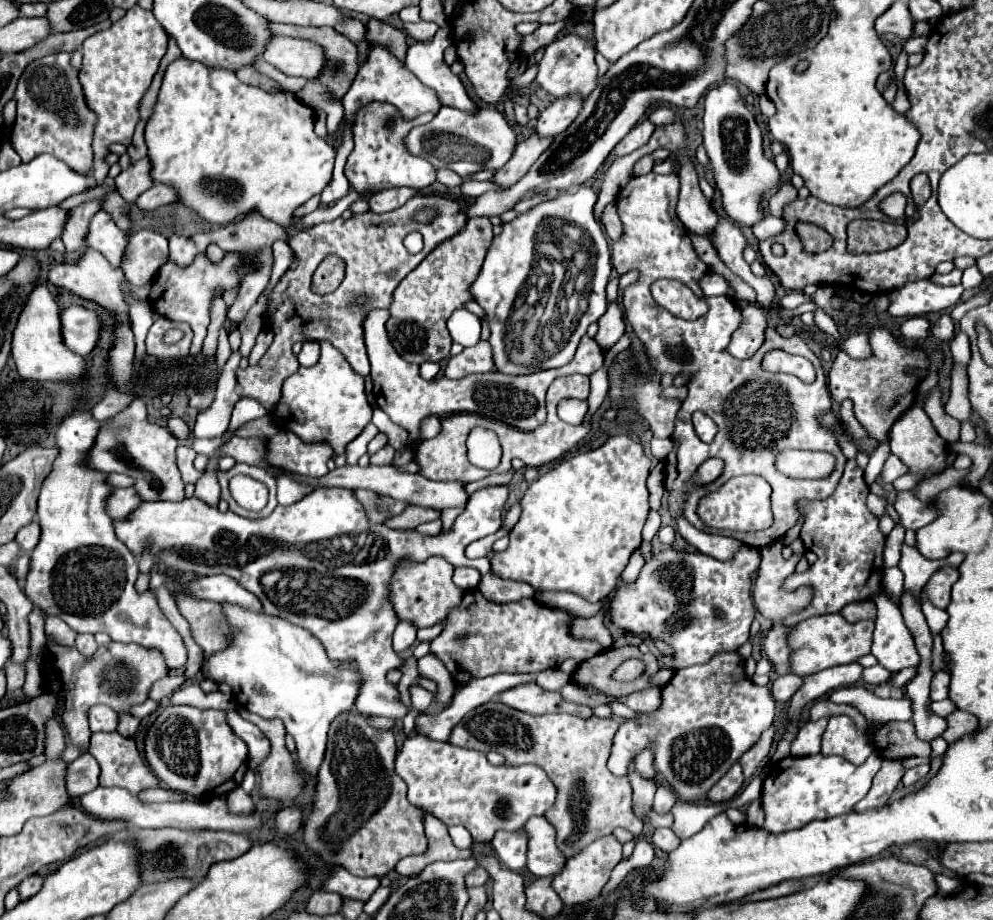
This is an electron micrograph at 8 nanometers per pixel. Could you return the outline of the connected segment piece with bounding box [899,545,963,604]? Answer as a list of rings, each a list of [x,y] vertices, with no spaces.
[[[903,545],[899,569],[905,573],[905,589],[909,589],[921,604],[921,587],[931,579],[931,575],[943,567],[959,567],[961,561],[963,561],[961,553],[953,553],[945,559],[931,561],[931,559],[925,559],[917,549]]]

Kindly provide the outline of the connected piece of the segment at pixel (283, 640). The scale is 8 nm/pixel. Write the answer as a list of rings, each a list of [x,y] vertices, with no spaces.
[[[221,603],[221,615],[231,627],[231,643],[205,659],[203,675],[215,683],[227,683],[235,691],[235,703],[265,719],[281,719],[297,743],[301,773],[315,779],[323,763],[331,721],[353,707],[359,693],[359,673],[339,669],[327,659],[323,645],[303,627],[287,623],[263,611],[247,611],[233,603]]]

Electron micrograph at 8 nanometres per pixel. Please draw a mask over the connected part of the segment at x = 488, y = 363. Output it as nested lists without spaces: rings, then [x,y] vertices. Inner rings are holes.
[[[479,341],[473,347],[463,349],[459,355],[451,357],[445,367],[445,377],[459,379],[469,373],[487,373],[493,371],[493,351],[489,341]]]

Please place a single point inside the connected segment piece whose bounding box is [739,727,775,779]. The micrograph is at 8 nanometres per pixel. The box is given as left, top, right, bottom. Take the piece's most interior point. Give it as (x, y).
(751, 761)

